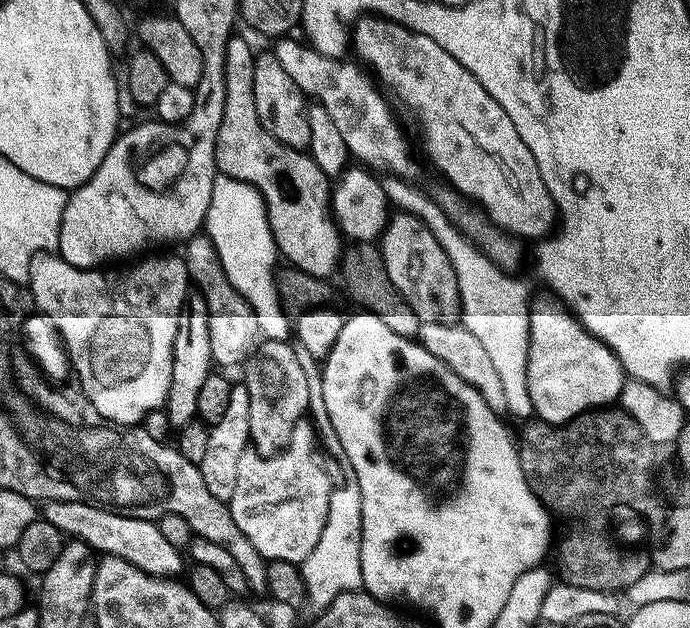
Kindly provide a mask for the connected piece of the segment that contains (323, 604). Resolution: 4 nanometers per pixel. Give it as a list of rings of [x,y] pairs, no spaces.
[[[355,482],[337,483],[330,494],[330,506],[326,514],[326,526],[322,526],[322,538],[318,546],[299,565],[300,579],[304,583],[306,600],[316,610],[329,608],[343,592],[355,592],[364,583],[362,562],[360,561],[360,543],[362,542],[362,494]]]

